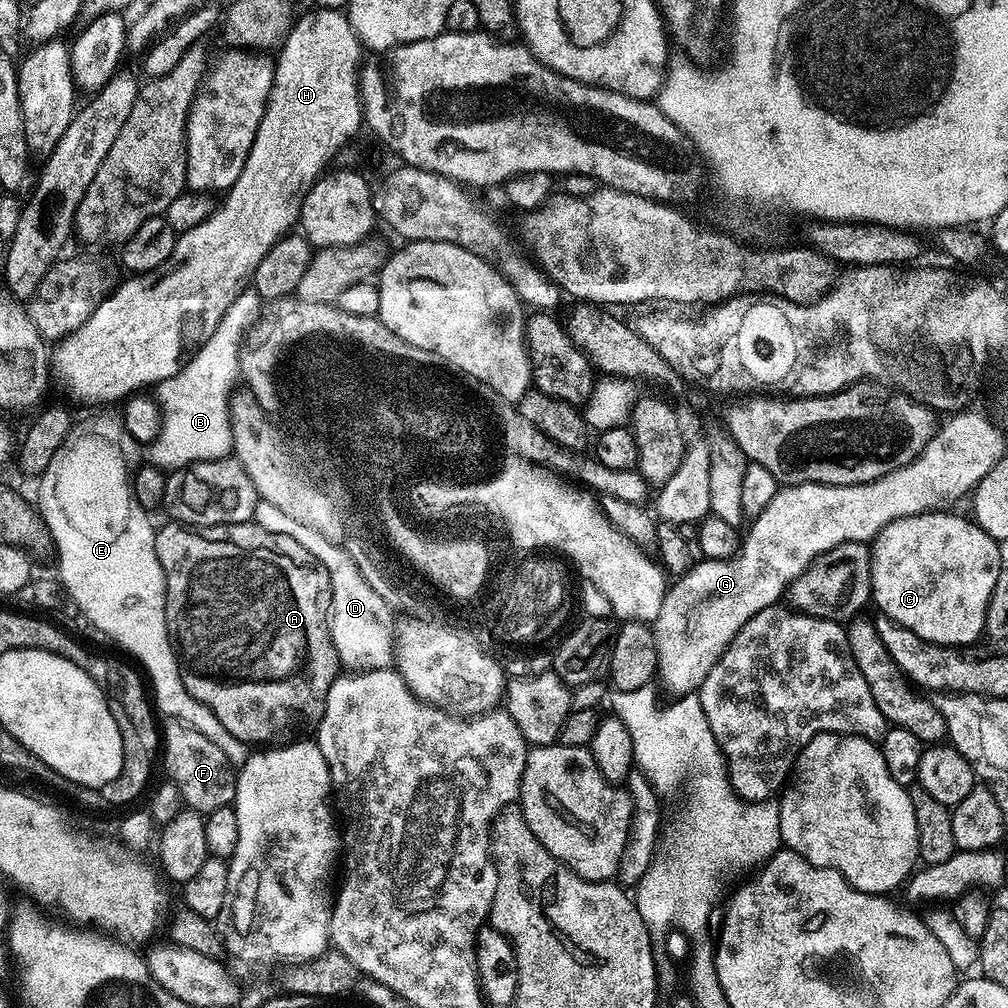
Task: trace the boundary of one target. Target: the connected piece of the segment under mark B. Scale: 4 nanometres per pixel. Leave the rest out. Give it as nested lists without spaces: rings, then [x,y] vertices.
[[[249,286],[240,292],[223,315],[214,334],[199,346],[180,372],[157,385],[156,400],[163,413],[162,429],[151,443],[149,461],[166,472],[188,467],[198,461],[223,460],[232,453],[233,434],[230,397],[239,383],[240,349],[247,332],[263,317],[264,301]]]

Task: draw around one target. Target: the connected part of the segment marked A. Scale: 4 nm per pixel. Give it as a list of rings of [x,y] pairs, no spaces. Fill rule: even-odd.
[[[179,521],[167,523],[168,524],[162,526],[159,525],[159,527],[156,528],[156,557],[164,571],[164,581],[166,582],[166,622],[168,623],[168,636],[172,639],[172,649],[176,651],[176,661],[180,667],[180,677],[188,693],[198,702],[202,702],[206,705],[214,714],[214,718],[218,718],[218,722],[222,722],[222,726],[226,726],[226,730],[230,730],[230,734],[234,734],[234,738],[238,738],[245,746],[276,746],[281,742],[292,742],[297,738],[303,737],[305,734],[311,733],[313,729],[319,725],[320,720],[324,716],[326,698],[328,697],[330,686],[342,672],[342,661],[335,650],[334,642],[331,638],[331,630],[329,628],[329,608],[331,606],[332,588],[331,576],[327,573],[326,566],[318,560],[314,560],[310,565],[295,563],[292,557],[280,552],[280,544],[262,544],[262,527],[258,524],[255,524],[252,528],[240,528],[238,523],[217,525],[189,525],[180,524]]]

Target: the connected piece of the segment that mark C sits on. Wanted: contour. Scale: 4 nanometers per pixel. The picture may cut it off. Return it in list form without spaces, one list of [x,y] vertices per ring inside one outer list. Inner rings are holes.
[[[952,510],[923,512],[918,516],[900,518],[885,526],[871,541],[872,598],[871,603],[880,607],[883,615],[894,622],[914,630],[918,638],[945,646],[972,646],[979,636],[985,635],[984,623],[990,594],[1002,567],[999,543],[990,538],[971,519],[963,520]]]

